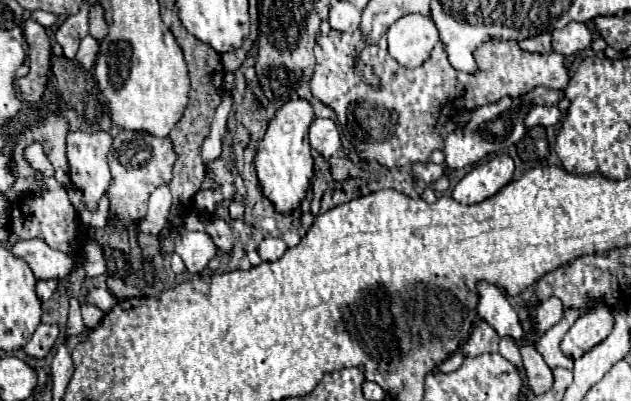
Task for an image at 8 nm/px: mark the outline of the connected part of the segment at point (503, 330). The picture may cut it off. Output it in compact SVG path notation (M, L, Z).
M480 281L478 283L478 295L480 295L478 315L488 325L492 325L500 337L510 335L516 341L530 339L532 343L536 343L542 337L542 333L538 333L534 329L530 329L530 333L522 329L516 311L510 307L510 303L506 299L506 293L500 287L496 287L488 281Z

